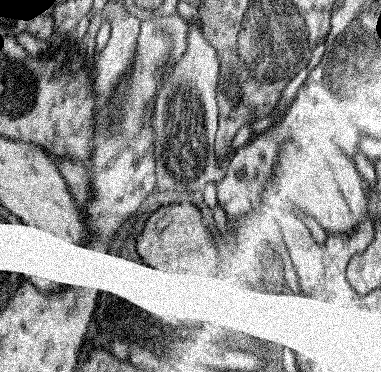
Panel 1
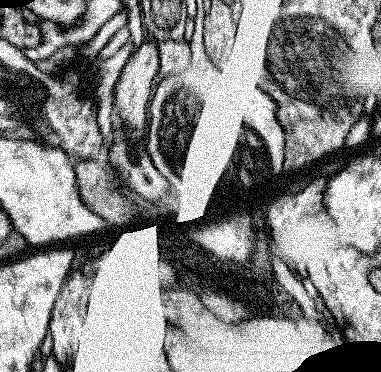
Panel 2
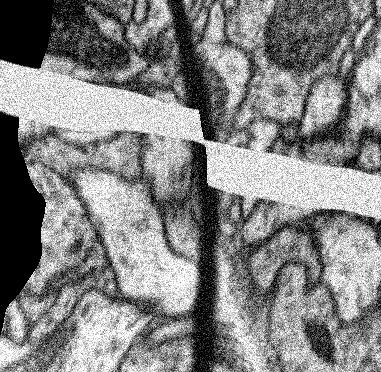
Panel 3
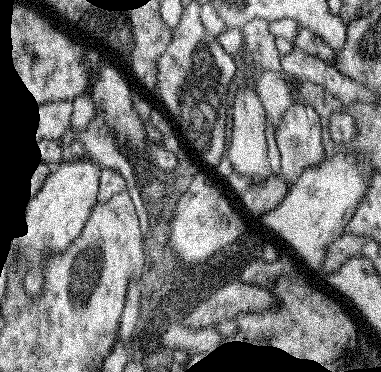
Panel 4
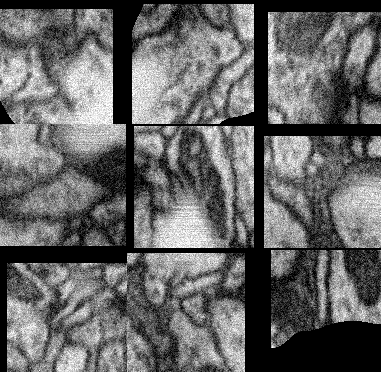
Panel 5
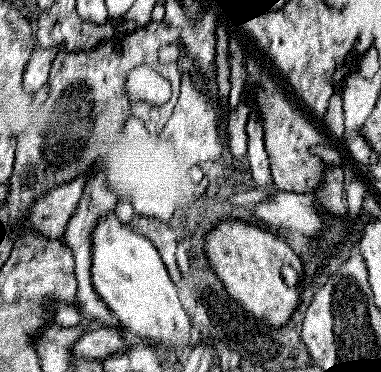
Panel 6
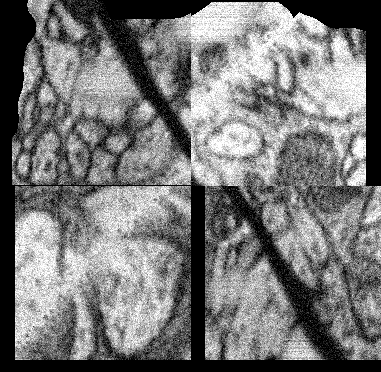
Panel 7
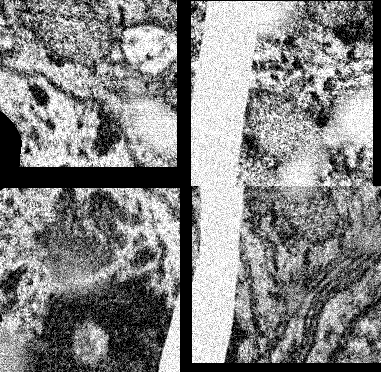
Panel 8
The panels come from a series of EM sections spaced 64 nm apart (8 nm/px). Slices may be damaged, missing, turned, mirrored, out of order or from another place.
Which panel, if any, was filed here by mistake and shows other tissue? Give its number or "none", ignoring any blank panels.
8

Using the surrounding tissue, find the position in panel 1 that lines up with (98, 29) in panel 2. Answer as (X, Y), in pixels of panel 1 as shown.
(83, 18)

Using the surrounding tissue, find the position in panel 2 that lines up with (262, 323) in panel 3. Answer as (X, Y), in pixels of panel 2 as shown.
(304, 281)

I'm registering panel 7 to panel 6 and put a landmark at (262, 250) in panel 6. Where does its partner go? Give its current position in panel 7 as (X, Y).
(145, 257)

